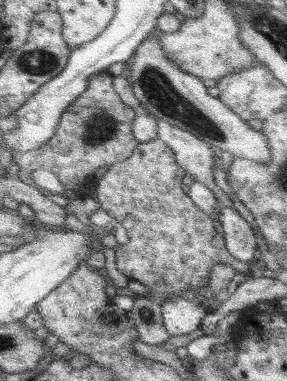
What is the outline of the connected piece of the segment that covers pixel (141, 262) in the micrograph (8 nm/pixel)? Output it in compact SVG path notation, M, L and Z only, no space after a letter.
M159 138L154 140L138 143L138 146L133 150L133 153L124 160L119 160L119 163L114 163L110 165L110 168L107 172L96 181L93 181L95 184L97 202L100 204L100 207L104 209L108 214L116 219L125 229L127 229L127 236L129 236L129 241L125 244L118 244L115 248L116 251L116 267L119 273L123 273L129 280L135 280L141 282L145 287L148 287L148 293L155 301L159 303L168 301L169 299L165 298L172 293L179 293L179 291L187 291L188 289L198 289L202 285L208 285L208 279L210 278L210 273L212 267L218 265L218 263L226 263L230 265L236 273L251 274L250 262L244 262L238 260L236 257L233 257L224 245L224 239L221 235L221 232L218 228L216 221L213 221L209 218L209 214L206 214L204 211L201 211L193 202L192 199L183 192L181 189L181 184L183 181L187 181L186 171L176 162L174 151L166 144L164 141L161 141Z

